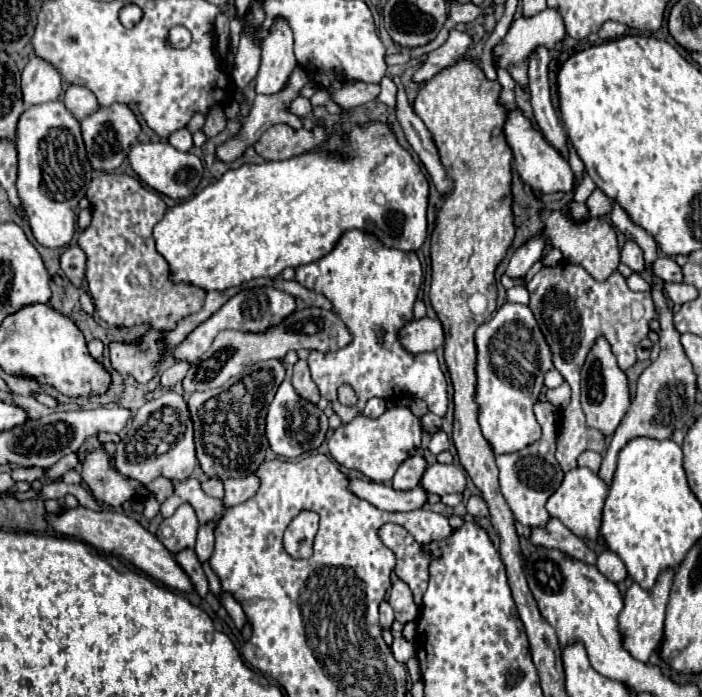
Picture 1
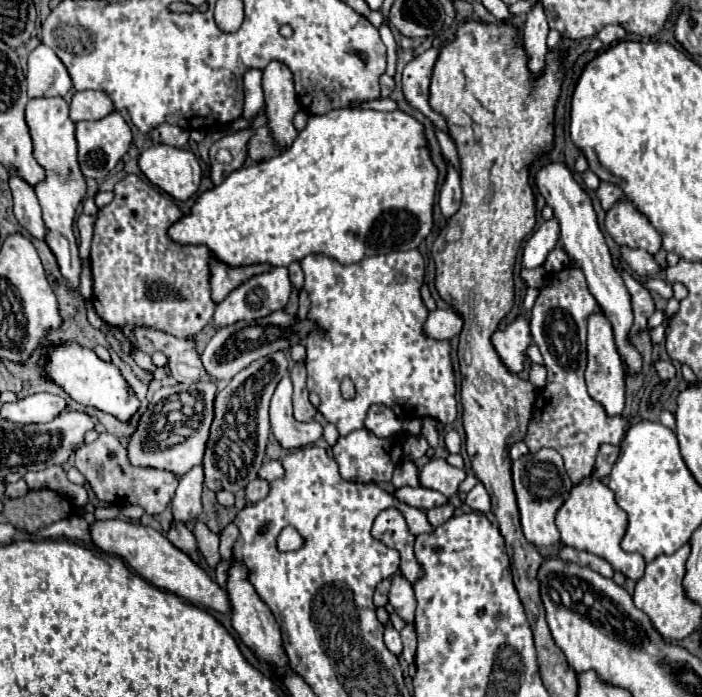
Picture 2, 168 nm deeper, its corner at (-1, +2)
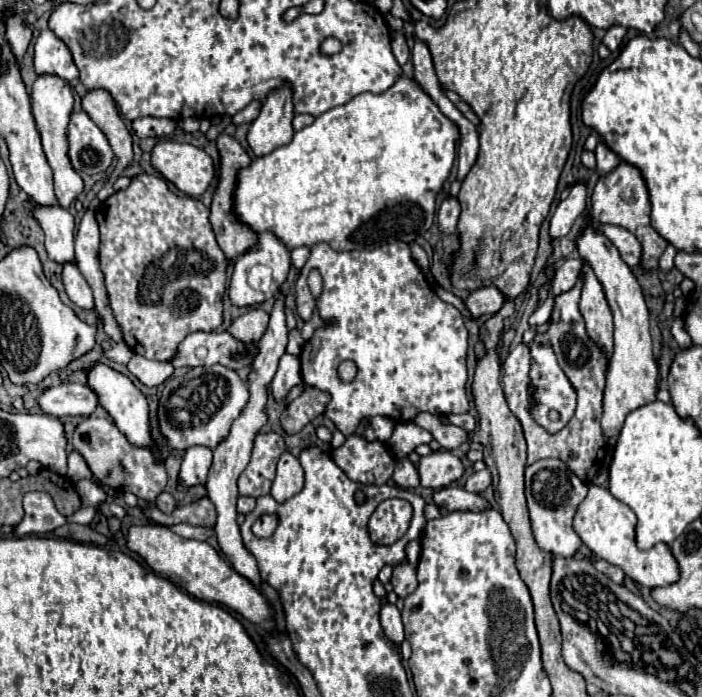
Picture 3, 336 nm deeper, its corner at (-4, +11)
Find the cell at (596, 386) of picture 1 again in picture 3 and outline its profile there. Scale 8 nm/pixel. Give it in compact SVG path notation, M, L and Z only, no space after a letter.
M583 263L583 289L581 289L581 315L587 323L587 333L597 345L611 357L613 353L613 315L607 305L603 285L595 277L593 269Z

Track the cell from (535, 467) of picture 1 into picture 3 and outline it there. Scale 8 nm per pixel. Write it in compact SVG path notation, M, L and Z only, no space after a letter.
M543 459L525 469L525 495L531 513L533 535L541 551L571 559L581 549L583 541L573 531L573 517L577 513L577 505L587 497L587 491L587 483L571 473L569 467L559 459Z

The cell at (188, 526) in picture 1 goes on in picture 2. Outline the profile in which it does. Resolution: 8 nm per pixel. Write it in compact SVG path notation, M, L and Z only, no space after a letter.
M202 466L192 468L180 478L180 484L176 488L176 496L172 500L172 518L174 522L194 522L200 512L202 512L202 502L200 502L200 492L202 492L202 482L204 482L204 472Z

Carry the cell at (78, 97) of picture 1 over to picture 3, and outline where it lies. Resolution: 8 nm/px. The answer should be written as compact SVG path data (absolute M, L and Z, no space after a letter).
M103 89L89 91L83 97L83 109L93 119L93 123L105 133L117 160L109 179L97 194L97 198L103 202L114 193L113 183L123 173L125 167L133 161L131 133L127 131L125 123L121 121L119 111L107 91L103 91Z

